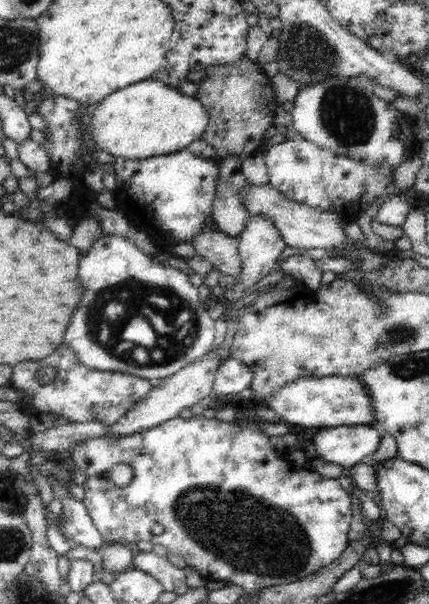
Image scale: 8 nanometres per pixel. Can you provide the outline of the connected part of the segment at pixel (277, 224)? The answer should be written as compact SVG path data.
M248 184L246 192L242 192L240 203L242 203L243 210L246 210L248 218L257 218L258 215L264 215L266 219L270 219L289 251L298 252L308 248L338 248L347 240L346 232L342 228L342 224L346 220L343 220L340 213L328 208L320 210L308 207L305 204L287 199L282 192L269 184Z

